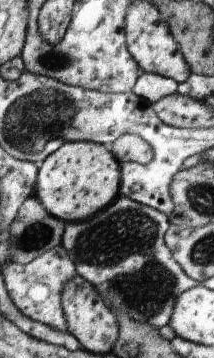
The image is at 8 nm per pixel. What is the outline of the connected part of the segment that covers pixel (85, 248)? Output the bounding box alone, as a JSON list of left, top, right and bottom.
[62,196,198,330]

